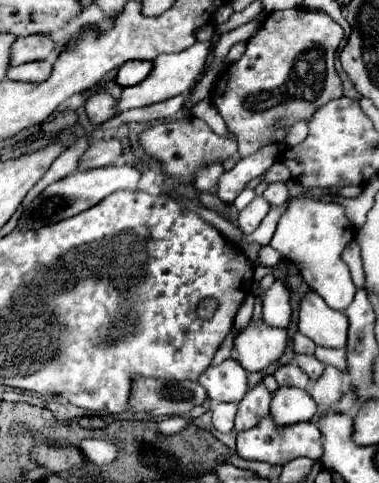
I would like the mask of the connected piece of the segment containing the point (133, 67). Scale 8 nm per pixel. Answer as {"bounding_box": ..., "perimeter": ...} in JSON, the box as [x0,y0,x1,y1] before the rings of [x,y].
{"bounding_box":[117,60,153,86],"perimeter":[[[133,60],[133,62],[125,62],[121,68],[119,68],[119,74],[117,74],[117,82],[121,86],[133,86],[133,84],[139,84],[141,80],[147,78],[147,74],[151,72],[153,68],[153,62],[149,60]]]}

